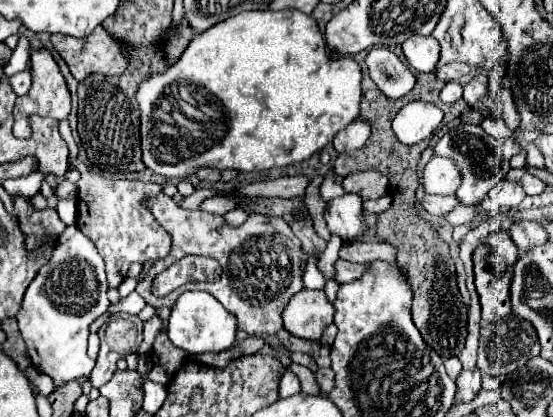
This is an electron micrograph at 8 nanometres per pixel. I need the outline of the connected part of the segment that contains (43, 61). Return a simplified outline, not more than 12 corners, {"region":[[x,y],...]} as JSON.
{"region":[[34,51],[32,89],[16,99],[16,135],[28,115],[70,115],[70,91],[50,51]]}

